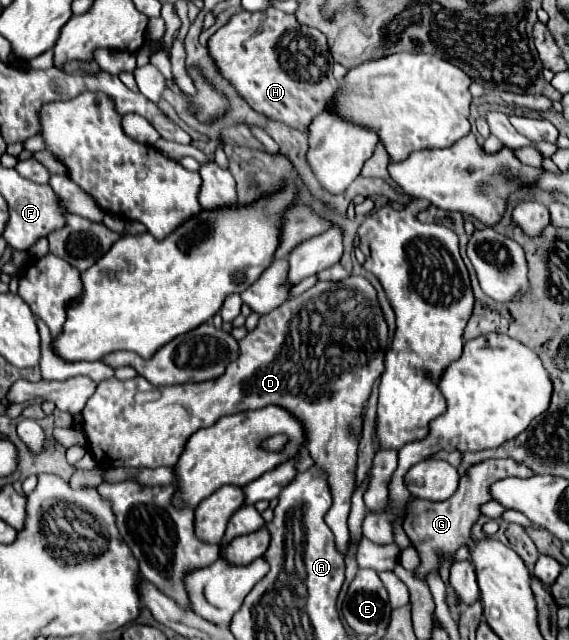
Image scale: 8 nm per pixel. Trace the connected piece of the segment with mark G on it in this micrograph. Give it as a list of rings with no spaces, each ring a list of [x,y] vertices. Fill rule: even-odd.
[[[486,459],[466,471],[466,475],[460,477],[460,485],[456,493],[440,503],[432,501],[422,501],[422,499],[412,499],[406,517],[404,517],[404,531],[414,543],[414,547],[420,553],[420,567],[416,569],[416,575],[424,579],[428,571],[438,569],[438,553],[454,553],[458,547],[464,543],[470,543],[470,527],[480,515],[480,505],[490,501],[490,485],[502,477],[530,477],[530,469],[524,465],[518,465],[514,459]]]

